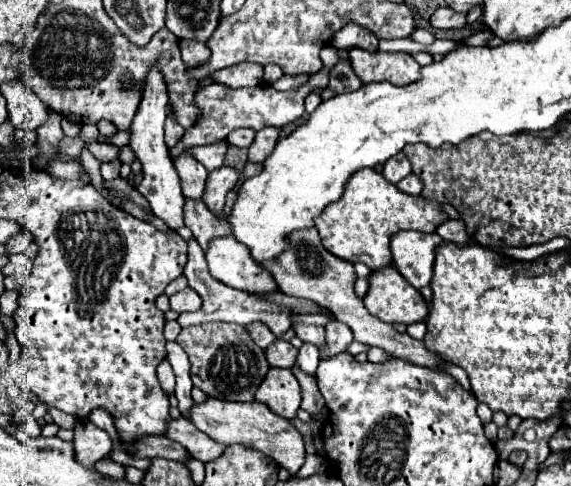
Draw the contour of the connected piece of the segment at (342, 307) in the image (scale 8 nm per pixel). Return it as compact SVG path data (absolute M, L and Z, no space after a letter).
M309 227L309 229L303 229L303 231L293 231L289 235L289 247L279 255L279 259L269 259L267 263L263 263L263 267L273 273L279 289L285 295L299 297L299 299L309 299L309 301L329 309L337 321L345 323L353 331L355 341L381 347L387 353L391 353L393 357L407 359L415 365L431 367L431 369L439 371L437 363L443 363L443 361L435 353L427 351L423 341L417 341L417 339L409 337L407 333L397 333L393 329L393 325L379 323L379 319L375 319L365 309L363 299L357 297L355 291L353 291L355 279L357 279L355 271L353 271L353 265L343 263L341 259L335 259L331 253L327 253L327 249L321 245L321 239L319 239L315 227Z

